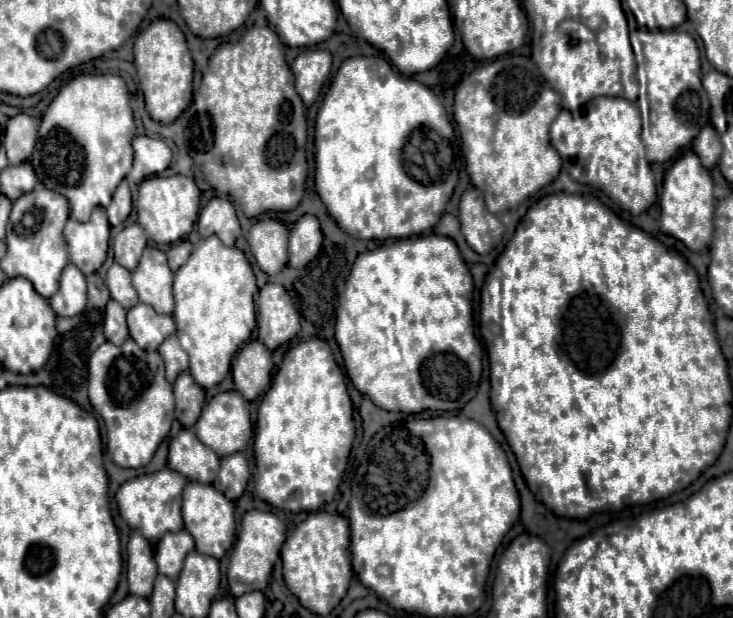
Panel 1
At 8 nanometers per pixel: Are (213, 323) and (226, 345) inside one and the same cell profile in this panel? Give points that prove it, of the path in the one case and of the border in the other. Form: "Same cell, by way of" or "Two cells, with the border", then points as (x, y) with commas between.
Same cell, by way of (226, 342)

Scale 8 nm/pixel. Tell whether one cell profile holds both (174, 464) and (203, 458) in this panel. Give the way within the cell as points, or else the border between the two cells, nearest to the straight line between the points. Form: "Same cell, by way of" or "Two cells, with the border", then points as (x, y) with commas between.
Same cell, by way of (189, 468)

